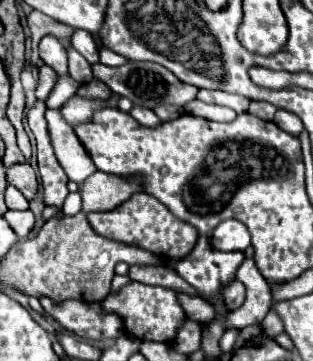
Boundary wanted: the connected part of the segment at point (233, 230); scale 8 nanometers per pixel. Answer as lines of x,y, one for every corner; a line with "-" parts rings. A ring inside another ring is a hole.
224,220
214,228
210,242
214,244
216,250
222,250
222,252
246,250
250,246
250,234
242,222

